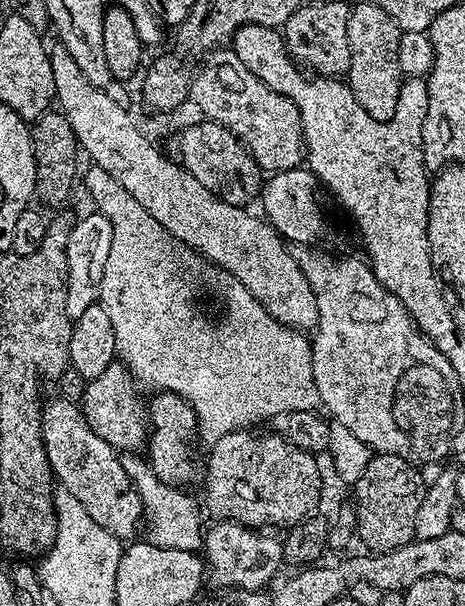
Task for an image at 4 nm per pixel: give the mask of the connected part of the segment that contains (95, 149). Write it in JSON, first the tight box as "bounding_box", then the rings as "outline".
{"bounding_box":[49,43,318,331],"outline":[[[56,43],[51,46],[49,61],[53,67],[54,87],[56,88],[55,104],[59,112],[63,113],[70,123],[76,136],[77,146],[83,152],[84,149],[88,152],[89,162],[102,167],[102,171],[106,171],[110,179],[126,187],[126,191],[130,191],[130,195],[134,195],[134,199],[138,199],[138,203],[146,207],[148,214],[171,237],[181,241],[188,248],[196,250],[205,261],[215,268],[217,265],[217,270],[229,273],[234,280],[242,283],[242,287],[246,287],[246,291],[250,291],[250,295],[254,295],[254,299],[258,299],[258,303],[262,303],[262,307],[266,307],[266,311],[270,311],[270,315],[274,315],[278,323],[282,323],[287,329],[297,331],[315,330],[318,309],[314,293],[310,291],[310,285],[306,283],[306,277],[302,275],[298,267],[293,250],[289,248],[276,229],[268,224],[263,216],[255,217],[251,213],[253,211],[251,208],[231,205],[223,201],[221,197],[215,197],[171,156],[163,157],[148,142],[147,135],[136,126],[135,119],[111,97],[111,92],[108,89],[94,87],[94,83],[87,81],[86,75],[82,75],[82,70],[74,64],[74,58],[70,56],[70,51],[66,51],[64,45]]]}

